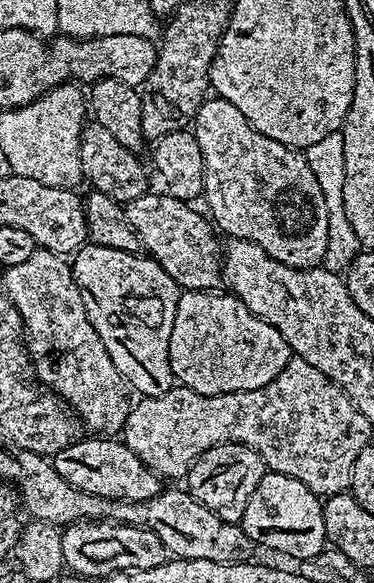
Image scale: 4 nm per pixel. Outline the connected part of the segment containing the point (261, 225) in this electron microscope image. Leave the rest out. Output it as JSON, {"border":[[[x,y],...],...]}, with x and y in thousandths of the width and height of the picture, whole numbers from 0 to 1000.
{"border":[[[604,168],[548,170],[519,201],[519,232],[545,271],[553,362],[575,389],[602,407],[690,422],[725,446],[749,453],[816,463],[853,461],[877,427],[882,381],[861,319],[850,319],[850,305],[840,305],[840,292],[829,292],[829,278],[818,278],[810,259],[770,254],[701,230],[663,211],[647,189]]]}

